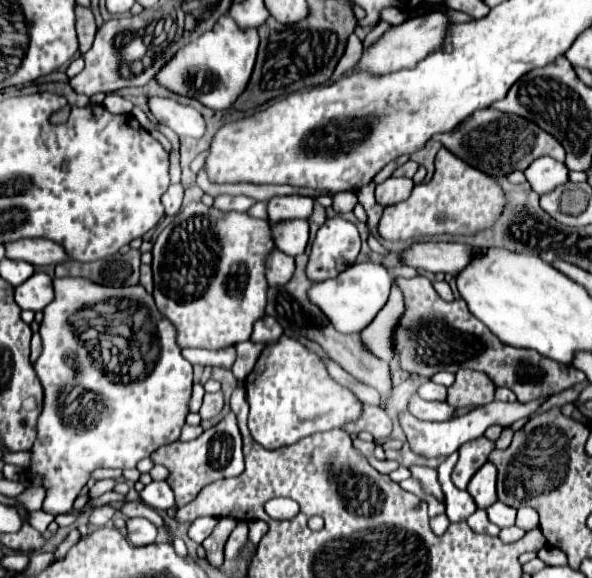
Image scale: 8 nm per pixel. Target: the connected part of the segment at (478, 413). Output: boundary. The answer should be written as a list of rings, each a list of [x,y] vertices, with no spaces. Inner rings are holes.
[[[540,397],[536,401],[528,401],[528,403],[520,403],[520,401],[514,401],[514,403],[502,403],[502,401],[492,401],[488,405],[482,405],[474,411],[470,411],[468,415],[462,415],[462,417],[456,417],[456,419],[450,419],[450,421],[442,421],[442,423],[428,423],[428,421],[420,421],[416,417],[412,417],[410,413],[402,411],[398,413],[398,421],[400,421],[400,427],[410,443],[410,449],[420,455],[420,457],[426,457],[426,459],[432,459],[432,457],[448,457],[452,455],[454,451],[460,449],[460,445],[472,441],[472,439],[478,439],[484,435],[484,431],[490,427],[490,425],[512,425],[514,421],[522,419],[522,417],[530,417],[538,411],[538,407],[546,401],[548,397]]]

